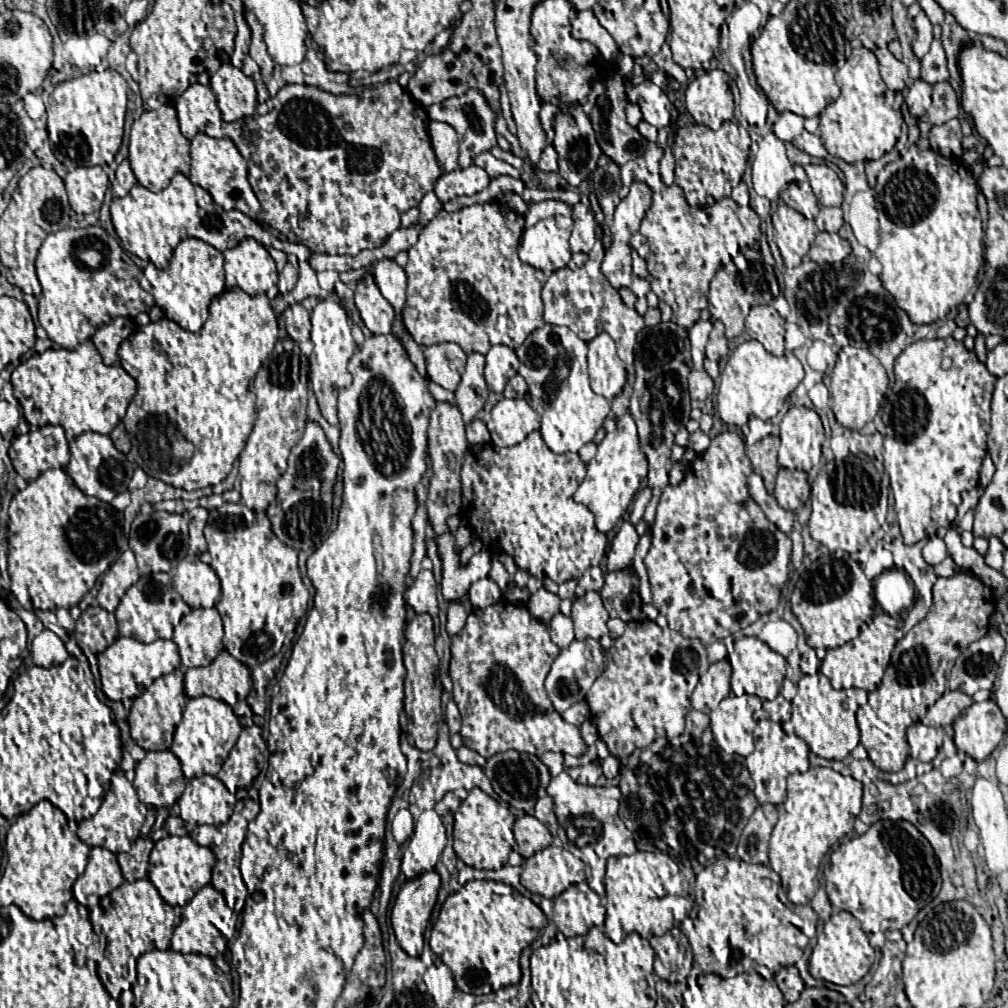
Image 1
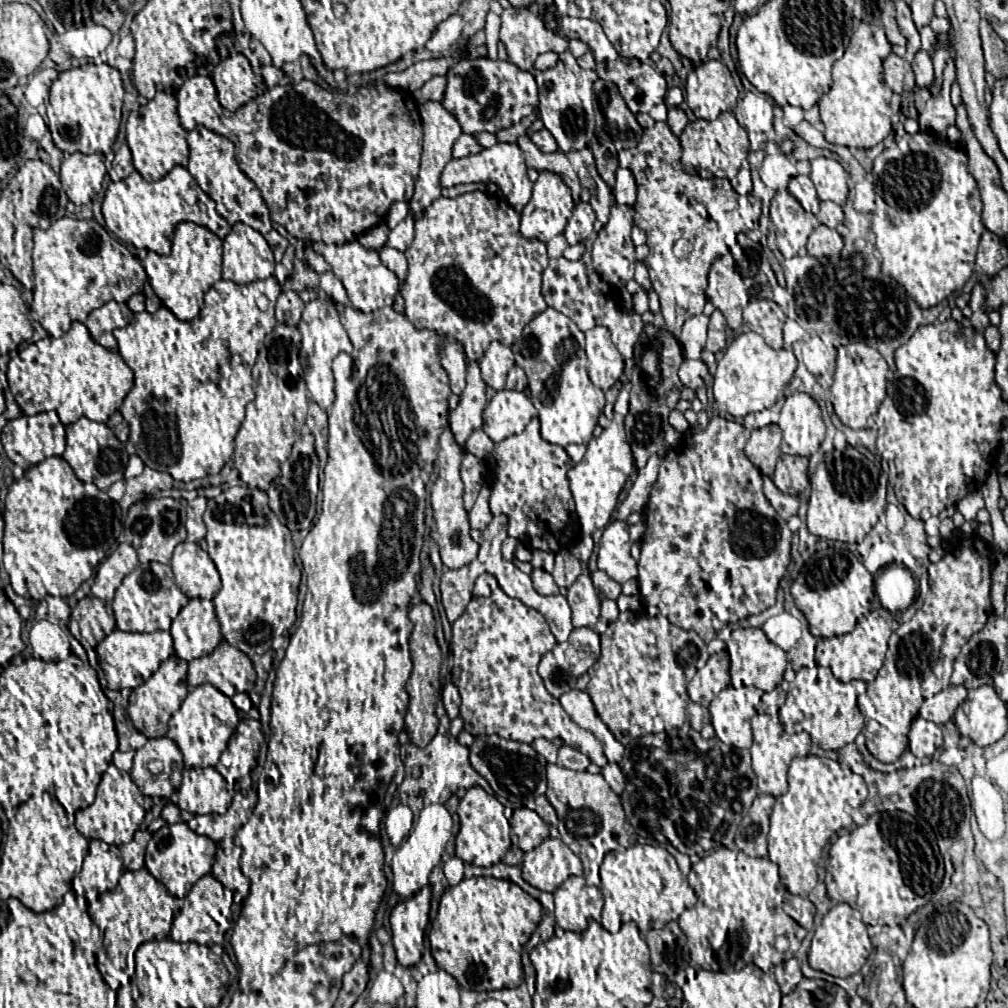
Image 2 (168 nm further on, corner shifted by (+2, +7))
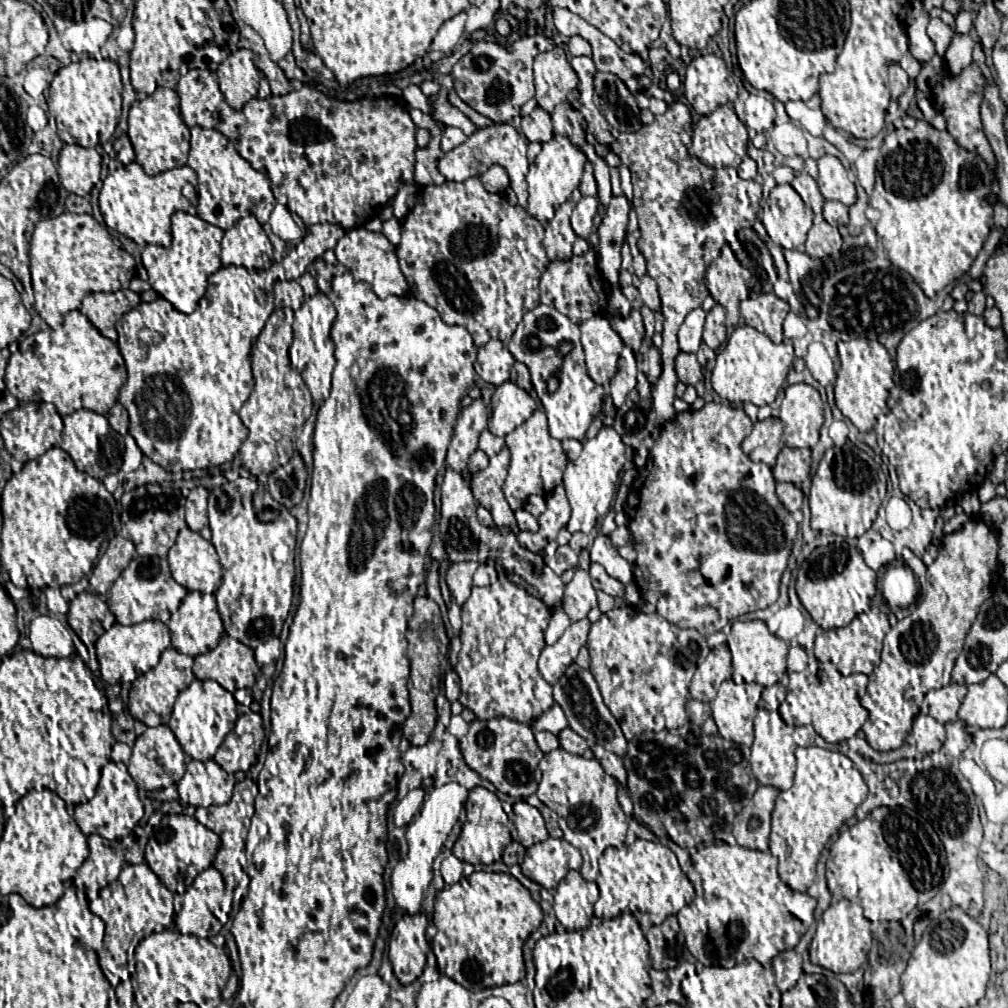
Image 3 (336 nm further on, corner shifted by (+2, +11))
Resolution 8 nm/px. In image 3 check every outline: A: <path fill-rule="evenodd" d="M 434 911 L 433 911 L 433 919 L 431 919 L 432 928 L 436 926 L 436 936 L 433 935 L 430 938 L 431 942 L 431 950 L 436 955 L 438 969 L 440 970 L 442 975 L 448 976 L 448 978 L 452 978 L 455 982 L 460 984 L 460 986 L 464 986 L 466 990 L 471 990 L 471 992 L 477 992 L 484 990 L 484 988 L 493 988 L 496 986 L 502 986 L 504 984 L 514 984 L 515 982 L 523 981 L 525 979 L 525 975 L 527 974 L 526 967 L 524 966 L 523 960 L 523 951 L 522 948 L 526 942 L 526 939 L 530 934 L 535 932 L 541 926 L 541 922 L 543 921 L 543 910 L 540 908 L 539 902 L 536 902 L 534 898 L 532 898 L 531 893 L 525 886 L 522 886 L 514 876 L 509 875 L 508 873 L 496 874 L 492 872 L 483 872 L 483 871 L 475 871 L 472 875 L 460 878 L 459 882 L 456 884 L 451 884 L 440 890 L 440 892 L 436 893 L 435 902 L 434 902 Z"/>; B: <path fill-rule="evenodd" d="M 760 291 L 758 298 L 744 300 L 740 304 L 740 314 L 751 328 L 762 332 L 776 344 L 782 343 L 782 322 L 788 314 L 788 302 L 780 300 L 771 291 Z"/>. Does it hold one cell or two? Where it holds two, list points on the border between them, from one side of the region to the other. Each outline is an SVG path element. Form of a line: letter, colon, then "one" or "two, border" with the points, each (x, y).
A: one
B: one

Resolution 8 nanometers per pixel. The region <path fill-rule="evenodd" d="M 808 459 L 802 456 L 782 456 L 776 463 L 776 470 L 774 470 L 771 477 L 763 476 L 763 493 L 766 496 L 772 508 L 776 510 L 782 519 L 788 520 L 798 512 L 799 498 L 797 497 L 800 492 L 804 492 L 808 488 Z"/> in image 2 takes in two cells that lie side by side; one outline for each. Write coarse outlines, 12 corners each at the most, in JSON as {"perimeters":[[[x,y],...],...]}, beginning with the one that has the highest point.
{"perimeters":[[[782,456],[771,474],[783,494],[808,488],[808,459]],[[763,476],[763,493],[782,519],[798,512],[799,498],[783,494]]]}

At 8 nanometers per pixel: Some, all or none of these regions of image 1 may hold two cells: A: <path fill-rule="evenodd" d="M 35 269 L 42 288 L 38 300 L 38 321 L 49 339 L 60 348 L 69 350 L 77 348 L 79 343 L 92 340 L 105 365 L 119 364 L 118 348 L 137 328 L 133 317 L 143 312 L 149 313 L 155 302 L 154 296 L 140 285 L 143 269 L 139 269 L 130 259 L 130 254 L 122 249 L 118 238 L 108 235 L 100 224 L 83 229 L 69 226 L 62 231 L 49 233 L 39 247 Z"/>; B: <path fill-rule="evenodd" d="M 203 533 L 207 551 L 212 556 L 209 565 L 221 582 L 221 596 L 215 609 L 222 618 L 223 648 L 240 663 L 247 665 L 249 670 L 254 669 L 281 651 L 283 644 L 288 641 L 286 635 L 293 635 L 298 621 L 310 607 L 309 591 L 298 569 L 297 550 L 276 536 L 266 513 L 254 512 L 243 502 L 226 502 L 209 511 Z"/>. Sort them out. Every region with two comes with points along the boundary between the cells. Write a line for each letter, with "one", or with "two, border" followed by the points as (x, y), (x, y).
A: two, border (132, 318), (128, 316), (114, 316), (102, 324), (90, 337), (91, 339)
B: one

